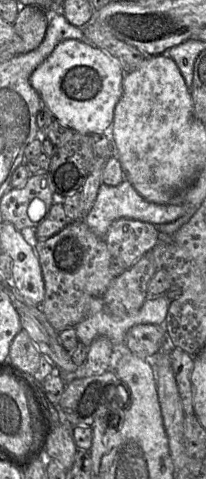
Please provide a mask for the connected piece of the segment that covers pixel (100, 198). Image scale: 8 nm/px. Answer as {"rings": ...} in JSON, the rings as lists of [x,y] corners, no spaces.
{"rings":[[[124,179],[117,186],[109,186],[101,183],[95,203],[85,218],[87,226],[100,238],[105,240],[105,236],[114,221],[120,218],[127,218],[148,222],[158,226],[170,223],[182,217],[186,213],[186,206],[181,203],[156,204],[145,200],[132,186]]]}

